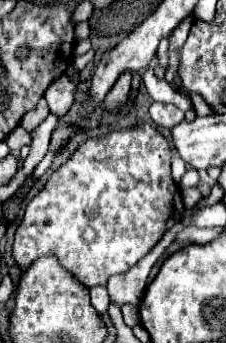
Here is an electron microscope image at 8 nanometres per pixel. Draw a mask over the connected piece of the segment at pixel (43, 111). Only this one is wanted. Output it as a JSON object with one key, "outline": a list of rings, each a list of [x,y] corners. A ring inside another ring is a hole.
{"outline":[[[41,100],[41,102],[37,104],[37,108],[35,108],[33,112],[29,112],[29,116],[25,116],[25,120],[21,120],[21,126],[23,126],[27,132],[31,132],[31,130],[35,130],[47,116],[49,116],[49,106],[47,106],[45,100]]]}

